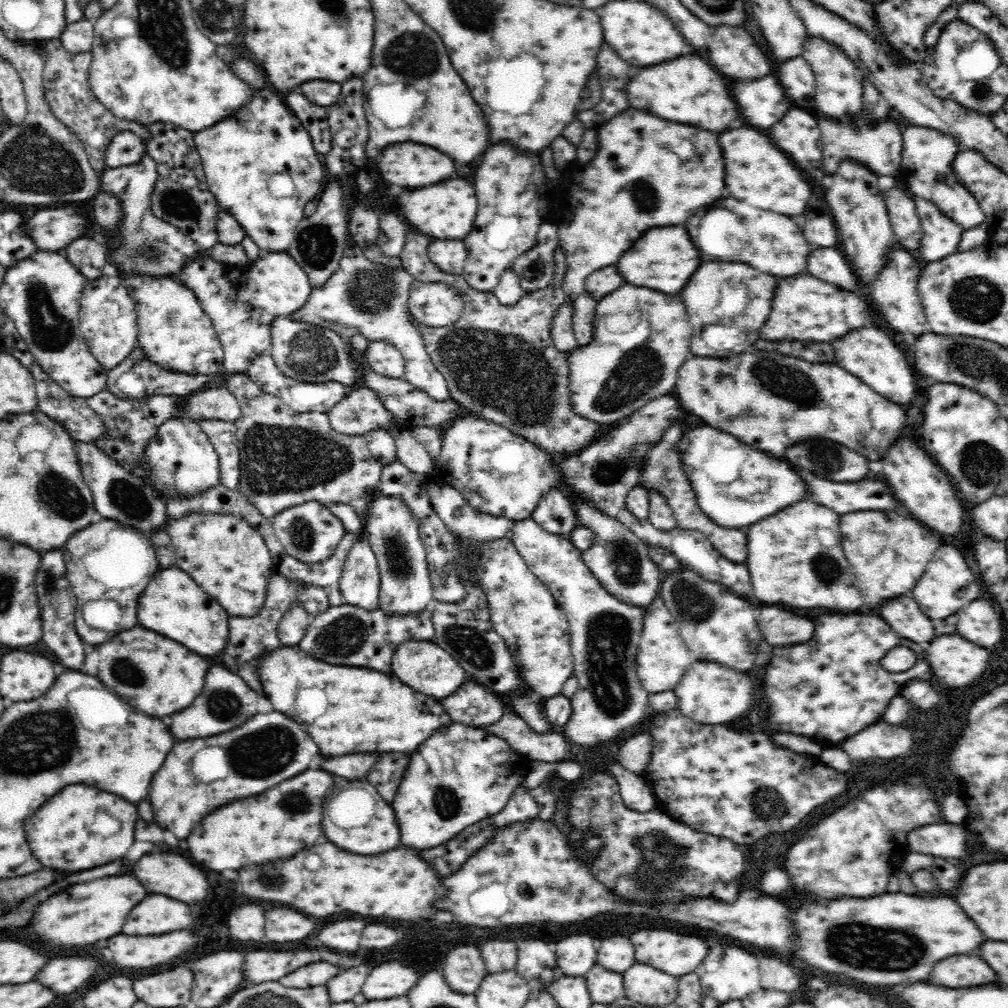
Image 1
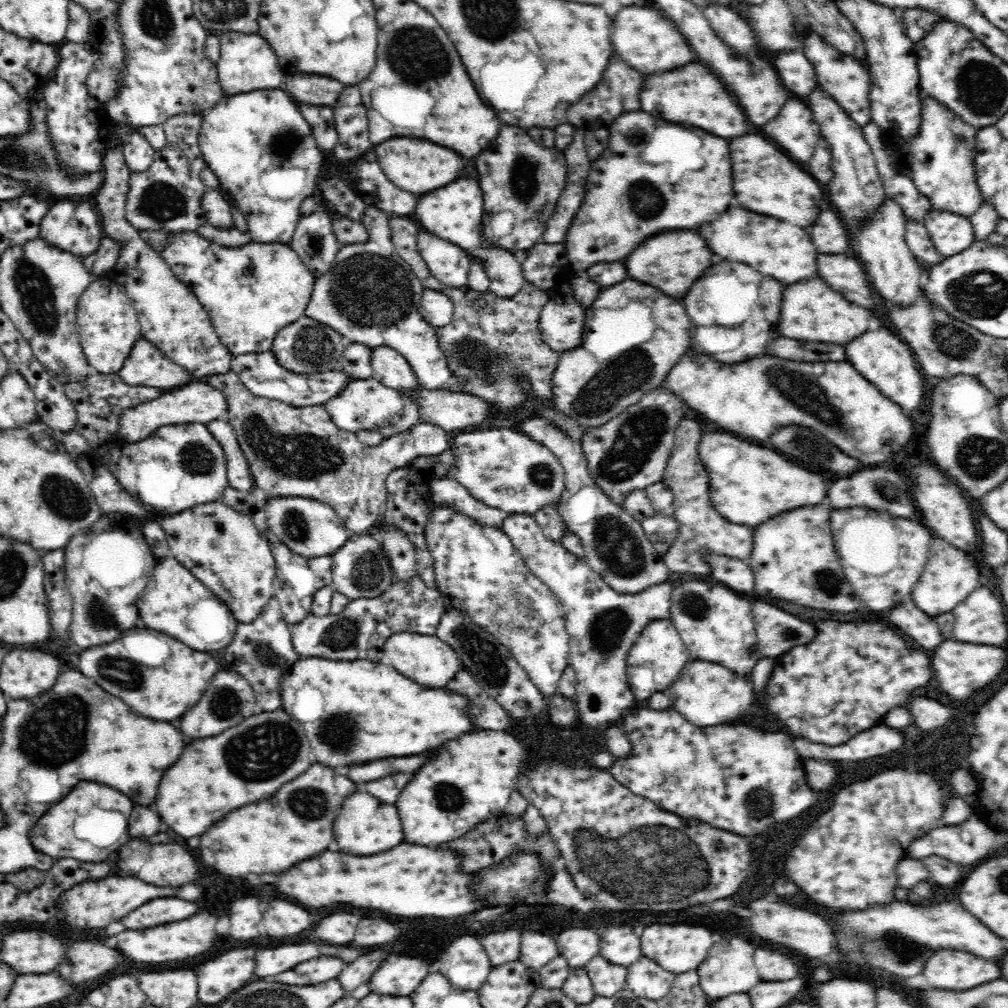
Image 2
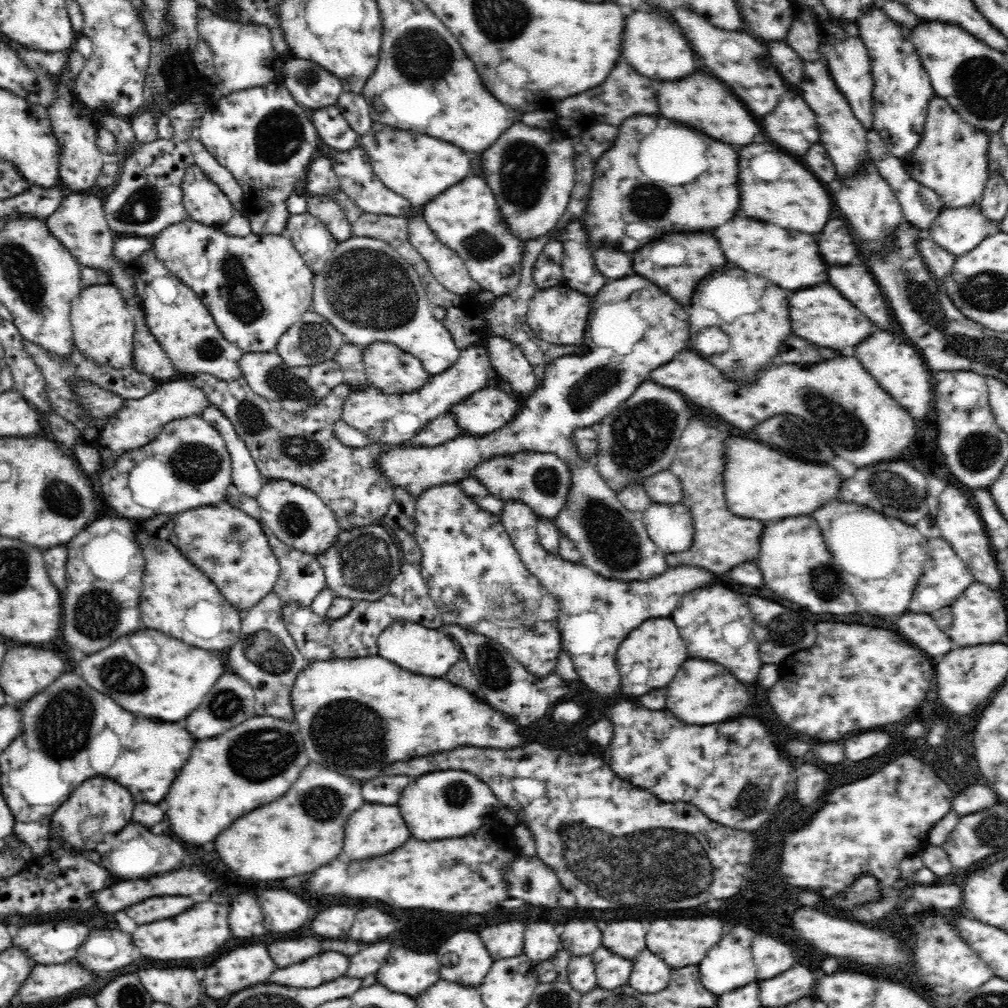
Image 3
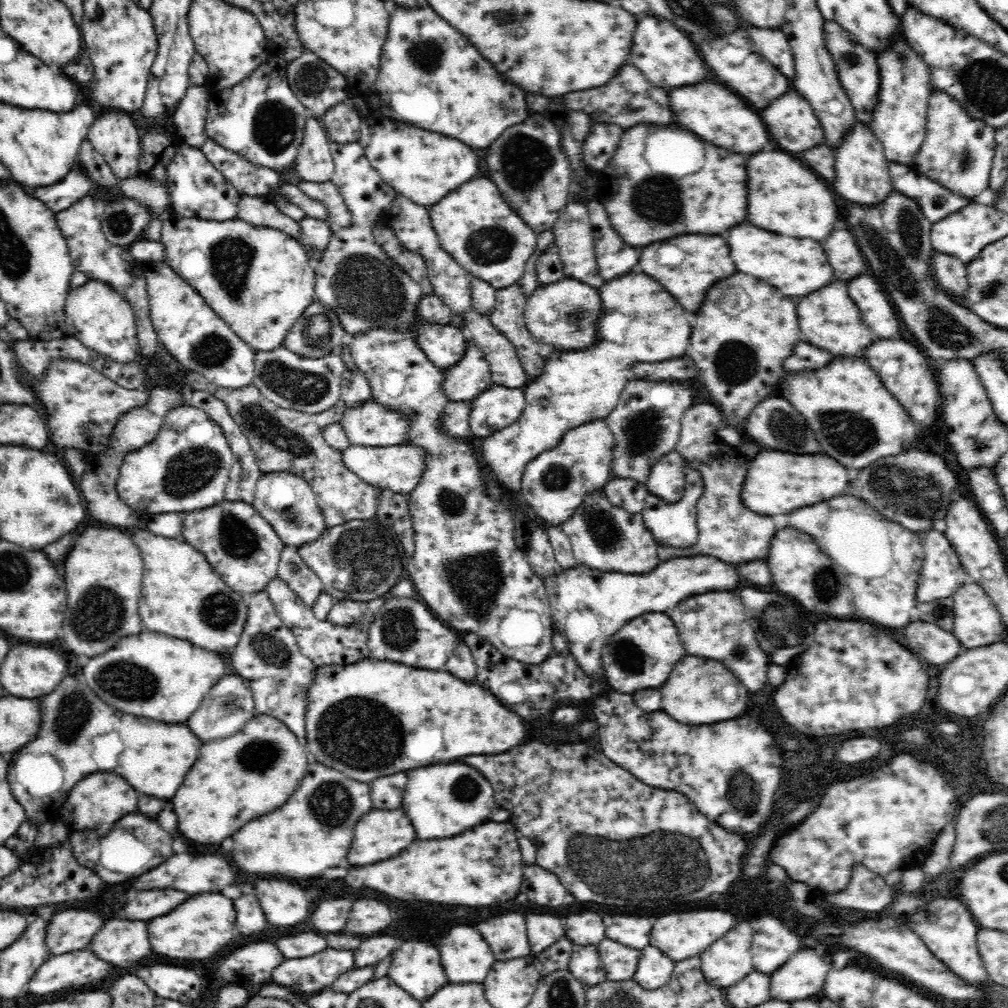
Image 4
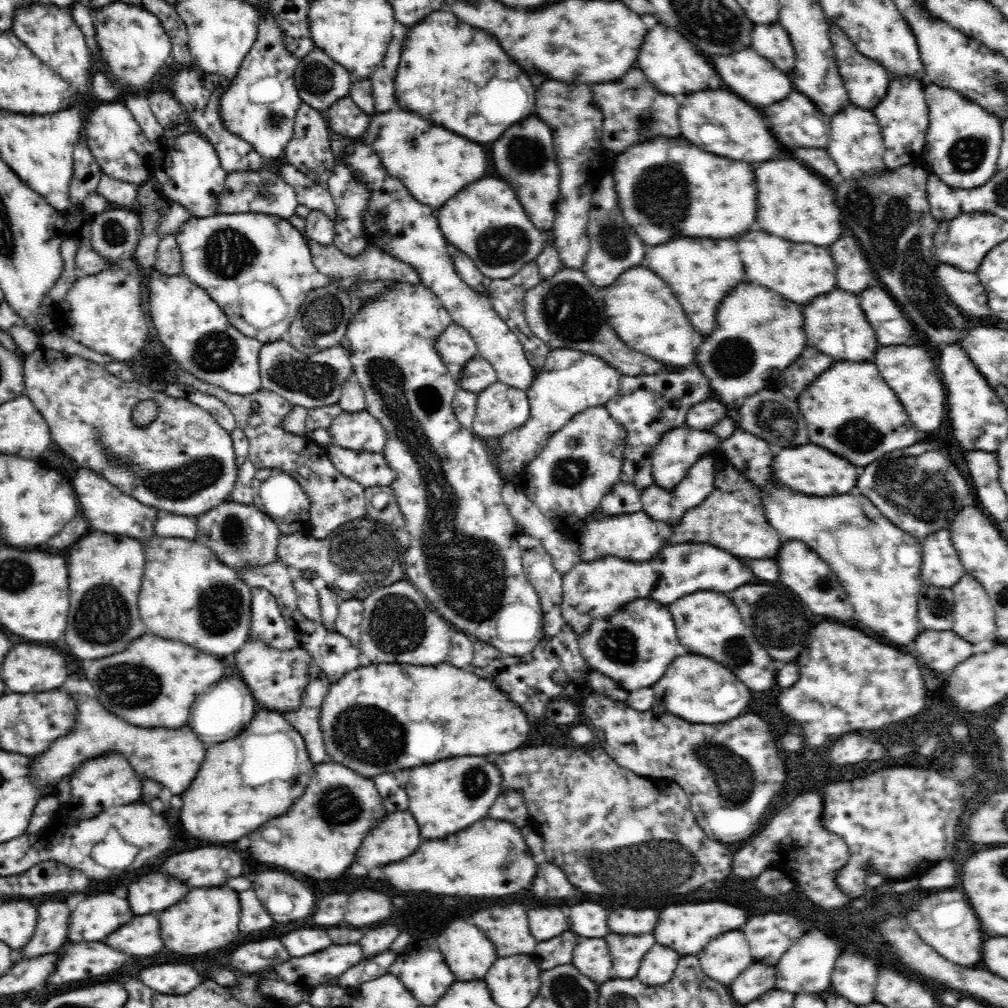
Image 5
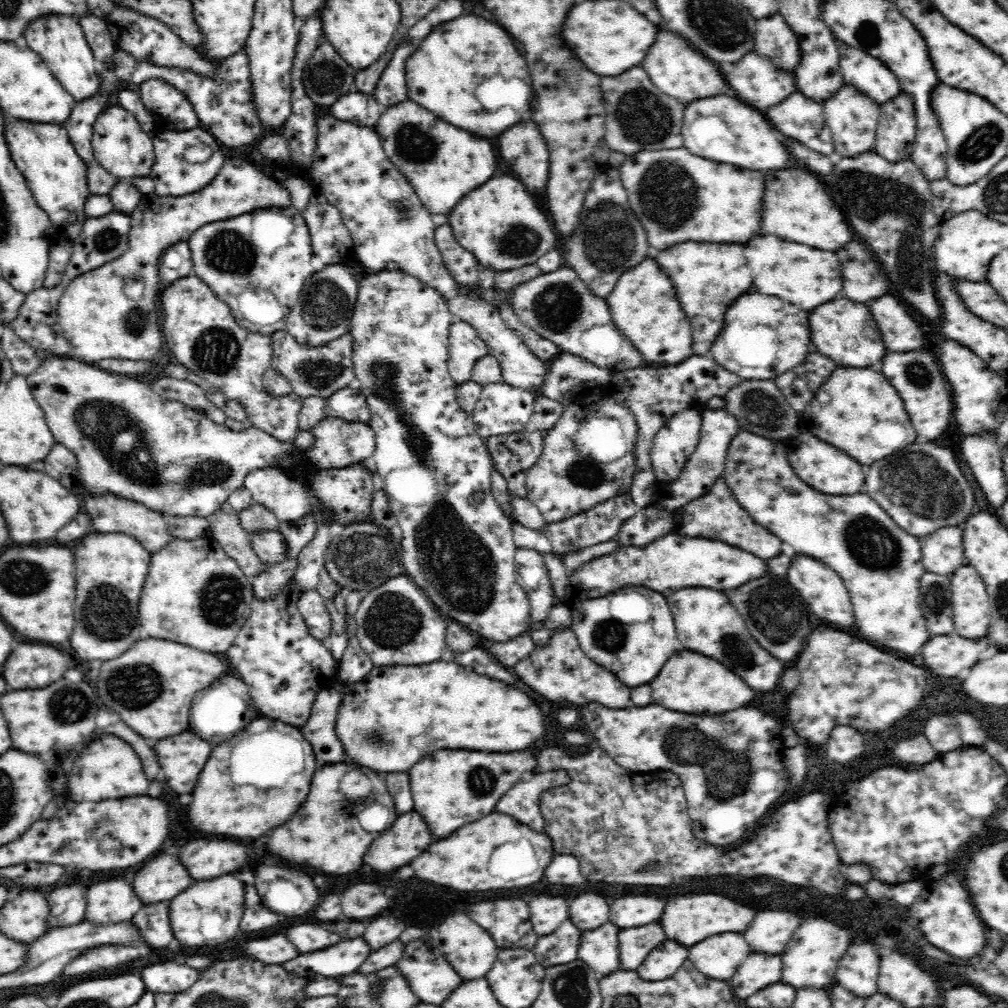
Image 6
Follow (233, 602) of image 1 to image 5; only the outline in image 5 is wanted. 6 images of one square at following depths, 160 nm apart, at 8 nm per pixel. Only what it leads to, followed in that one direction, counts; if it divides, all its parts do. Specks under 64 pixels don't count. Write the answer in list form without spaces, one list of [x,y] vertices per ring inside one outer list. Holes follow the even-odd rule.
[[[226,500],[194,519],[198,527],[195,541],[210,548],[218,561],[236,569],[239,574],[244,569],[255,569],[272,563],[286,565],[277,553],[277,544],[282,535],[279,526],[254,504]]]

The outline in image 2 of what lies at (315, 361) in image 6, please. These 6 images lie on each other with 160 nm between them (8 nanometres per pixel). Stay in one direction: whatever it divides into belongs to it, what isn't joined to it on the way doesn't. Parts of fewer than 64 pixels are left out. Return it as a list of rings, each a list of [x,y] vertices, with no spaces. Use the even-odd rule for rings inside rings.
[[[272,351],[243,354],[231,360],[231,370],[249,388],[252,394],[274,401],[285,402],[295,407],[324,406],[331,398],[338,396],[353,378],[338,369],[320,371],[314,374],[296,374],[280,366]]]

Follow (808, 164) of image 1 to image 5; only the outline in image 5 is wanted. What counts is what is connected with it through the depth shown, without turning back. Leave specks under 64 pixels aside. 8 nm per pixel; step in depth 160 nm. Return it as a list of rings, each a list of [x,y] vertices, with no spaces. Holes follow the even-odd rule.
[[[792,92],[788,94],[788,98],[764,108],[764,118],[770,124],[770,130],[774,132],[774,136],[792,148],[804,148],[804,146],[814,146],[827,148],[829,142],[830,118],[818,110],[811,100],[806,96],[802,96],[801,92]]]

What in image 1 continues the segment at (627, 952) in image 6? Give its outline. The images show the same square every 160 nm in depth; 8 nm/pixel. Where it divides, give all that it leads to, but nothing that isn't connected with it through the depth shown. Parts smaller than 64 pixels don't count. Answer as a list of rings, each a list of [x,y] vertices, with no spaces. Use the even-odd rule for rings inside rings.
[[[596,963],[584,977],[593,1003],[607,1005],[625,996],[623,973],[608,971]]]

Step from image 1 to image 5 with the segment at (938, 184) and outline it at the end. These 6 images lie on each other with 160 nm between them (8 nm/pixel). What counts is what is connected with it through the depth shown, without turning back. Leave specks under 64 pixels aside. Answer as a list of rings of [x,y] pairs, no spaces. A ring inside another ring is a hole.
[[[935,84],[925,85],[925,99],[929,124],[919,165],[954,189],[974,190],[988,184],[997,174],[1002,120],[960,93]]]

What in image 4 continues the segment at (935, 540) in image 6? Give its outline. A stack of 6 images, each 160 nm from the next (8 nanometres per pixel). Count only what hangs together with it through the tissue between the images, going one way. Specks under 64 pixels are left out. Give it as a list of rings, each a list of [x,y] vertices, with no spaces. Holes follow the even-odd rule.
[[[930,531],[922,543],[926,558],[917,586],[918,602],[952,597],[963,584],[972,582],[945,533]]]

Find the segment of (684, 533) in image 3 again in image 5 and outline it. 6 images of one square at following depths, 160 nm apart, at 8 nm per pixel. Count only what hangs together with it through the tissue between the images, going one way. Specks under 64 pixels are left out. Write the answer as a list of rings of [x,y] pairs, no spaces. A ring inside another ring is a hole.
[[[705,453],[698,459],[686,473],[685,479],[673,490],[666,491],[656,484],[641,489],[641,501],[643,502],[643,511],[656,521],[668,523],[674,530],[684,518],[684,514],[691,508],[698,506],[714,490],[714,457],[712,453]]]

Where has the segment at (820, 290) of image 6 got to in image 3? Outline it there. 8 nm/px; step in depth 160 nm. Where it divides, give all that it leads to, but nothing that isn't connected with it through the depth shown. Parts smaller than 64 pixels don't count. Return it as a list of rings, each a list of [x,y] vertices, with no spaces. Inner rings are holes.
[[[736,216],[716,230],[716,238],[728,262],[764,276],[780,288],[802,290],[828,280],[828,266],[824,264],[818,244],[810,234],[800,234],[796,230],[784,230],[774,224]]]

